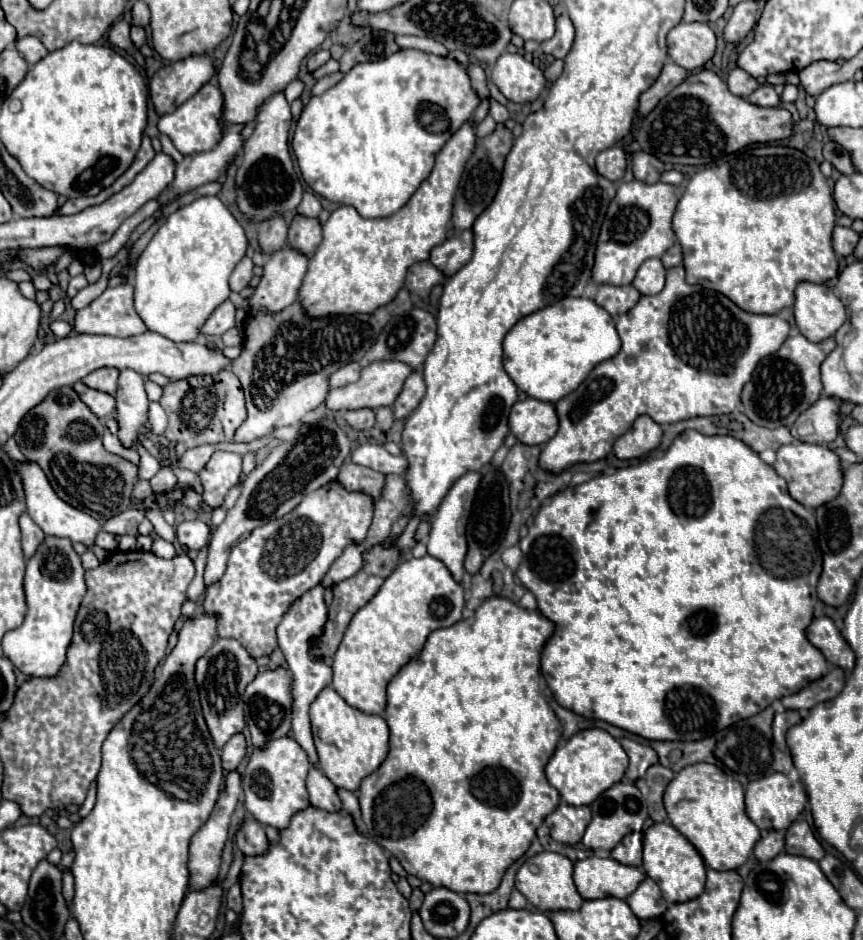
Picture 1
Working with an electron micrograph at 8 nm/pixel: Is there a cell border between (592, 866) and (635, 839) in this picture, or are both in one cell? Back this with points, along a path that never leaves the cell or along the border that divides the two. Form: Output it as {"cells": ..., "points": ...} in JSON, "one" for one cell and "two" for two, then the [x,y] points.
{"cells":"two","points":[[610,857],[620,862],[620,864],[641,867]]}

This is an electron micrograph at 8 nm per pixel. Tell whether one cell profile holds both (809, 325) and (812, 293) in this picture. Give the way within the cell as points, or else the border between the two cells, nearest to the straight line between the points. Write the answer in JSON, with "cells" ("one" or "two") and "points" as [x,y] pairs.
{"cells":"one","points":[[804,312]]}

